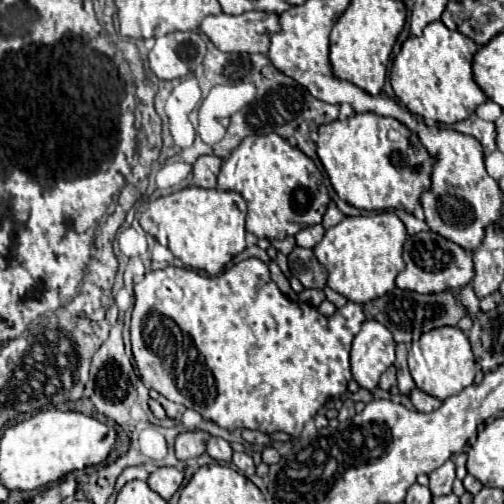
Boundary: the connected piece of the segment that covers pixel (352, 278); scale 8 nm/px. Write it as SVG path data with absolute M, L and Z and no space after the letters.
M373 213L359 217L345 217L341 223L325 231L325 237L313 249L319 263L327 267L327 285L347 297L353 303L373 301L395 287L395 277L405 269L403 245L405 245L405 225L391 213Z

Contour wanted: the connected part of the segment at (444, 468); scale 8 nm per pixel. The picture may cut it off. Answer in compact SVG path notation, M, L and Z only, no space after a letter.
M449 459L439 469L429 473L429 491L433 497L451 495L451 487L455 481L455 463Z

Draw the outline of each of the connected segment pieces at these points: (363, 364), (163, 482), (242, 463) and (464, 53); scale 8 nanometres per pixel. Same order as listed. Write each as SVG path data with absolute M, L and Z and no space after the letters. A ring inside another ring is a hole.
M365 321L351 347L351 373L363 389L375 389L381 373L395 361L395 341L387 327Z
M157 467L147 479L147 485L165 501L173 497L173 493L181 487L181 483L183 483L183 473L177 471L175 467Z
M235 453L233 455L233 463L235 467L245 475L245 477L253 477L255 475L255 463L247 453Z
M441 21L429 23L421 37L409 37L389 70L389 80L397 99L425 121L453 125L467 119L477 105L487 101L483 89L475 83L471 61L477 45L459 31L447 29Z

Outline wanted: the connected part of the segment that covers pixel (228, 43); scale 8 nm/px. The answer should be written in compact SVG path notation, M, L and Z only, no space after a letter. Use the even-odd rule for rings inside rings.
M245 11L241 15L209 15L201 23L201 31L209 37L209 41L227 53L267 53L269 51L269 35L281 31L279 15L271 11Z

